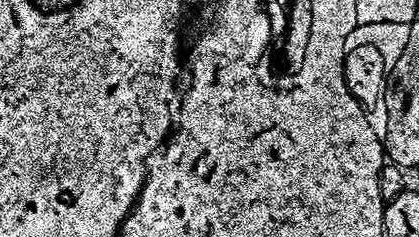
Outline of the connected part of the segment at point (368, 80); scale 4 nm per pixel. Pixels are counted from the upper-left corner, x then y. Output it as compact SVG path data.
M362 22L349 24L345 37L341 39L339 50L339 83L342 90L353 92L355 96L363 96L363 122L367 122L367 130L371 130L373 141L383 144L387 131L387 105L383 99L385 79L391 68L391 51L388 43L383 40L384 30L393 28L392 22Z

